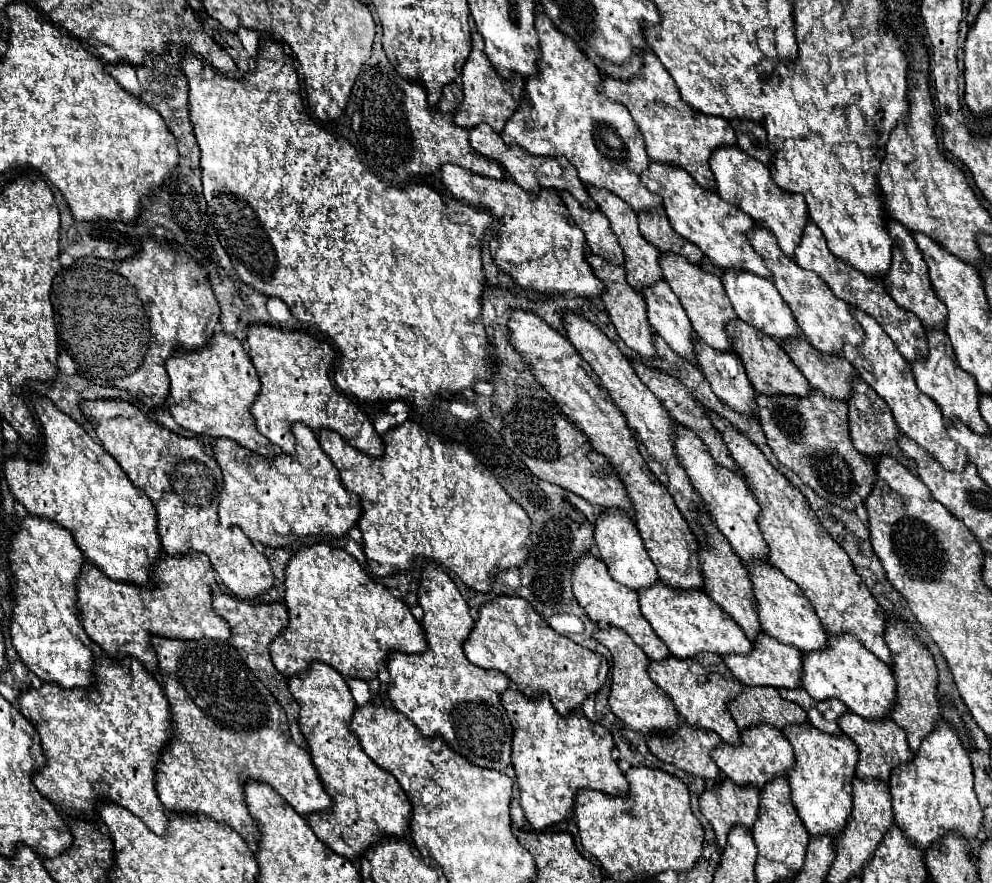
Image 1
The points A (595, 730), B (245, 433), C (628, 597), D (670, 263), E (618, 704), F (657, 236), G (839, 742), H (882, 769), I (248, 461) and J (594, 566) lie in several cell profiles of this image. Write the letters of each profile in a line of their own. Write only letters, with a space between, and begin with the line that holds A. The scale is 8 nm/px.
A
B
C J
D
E
F
G
H
I

